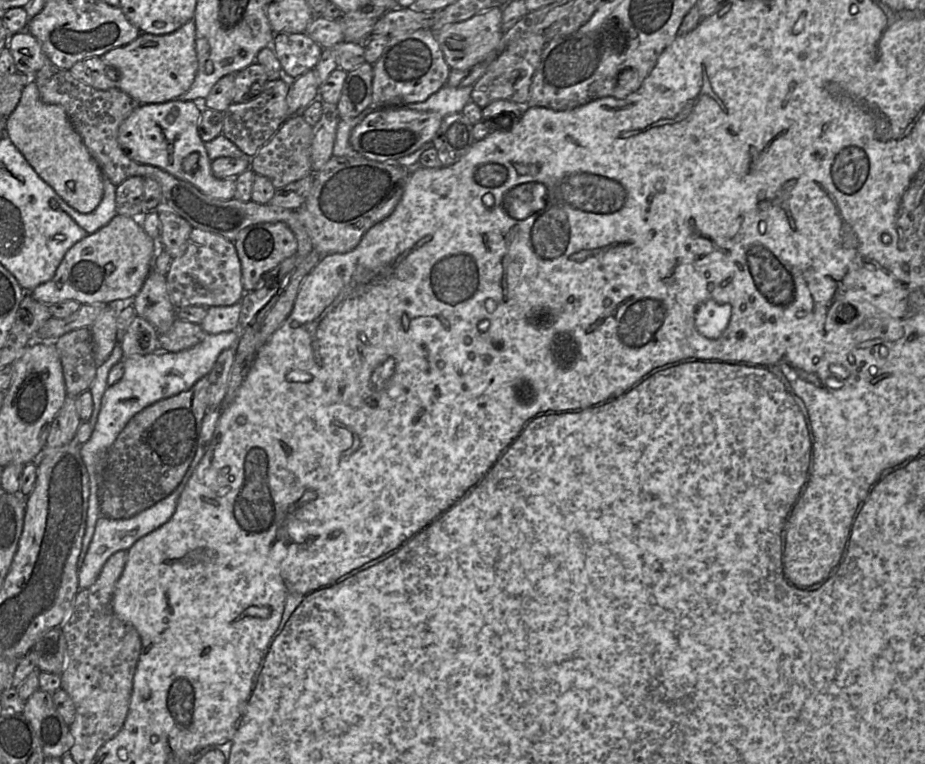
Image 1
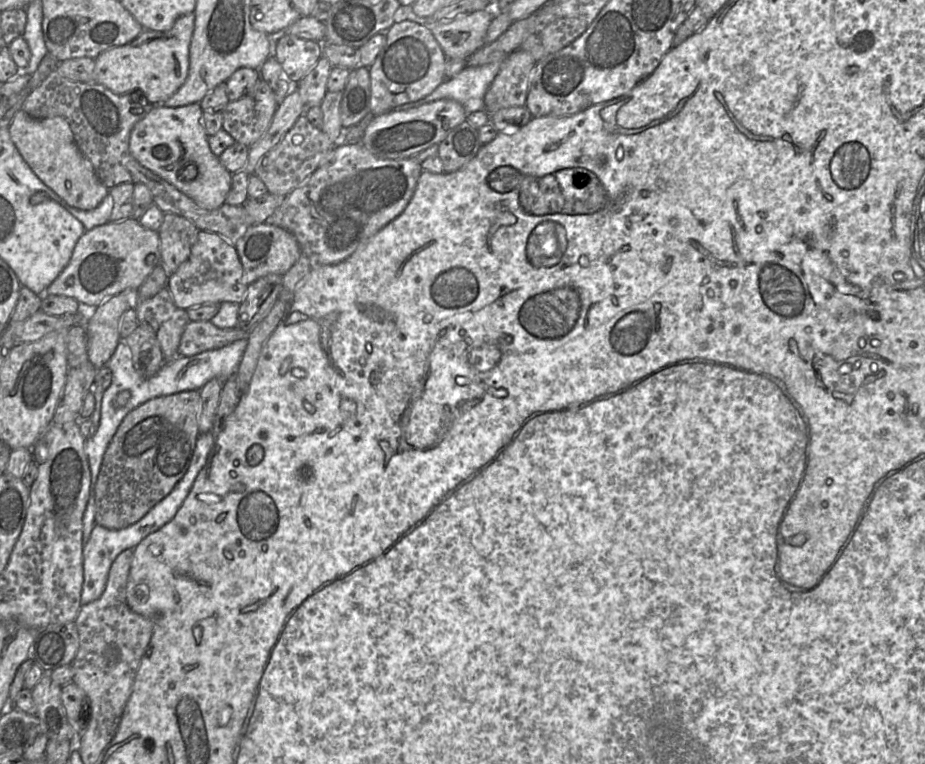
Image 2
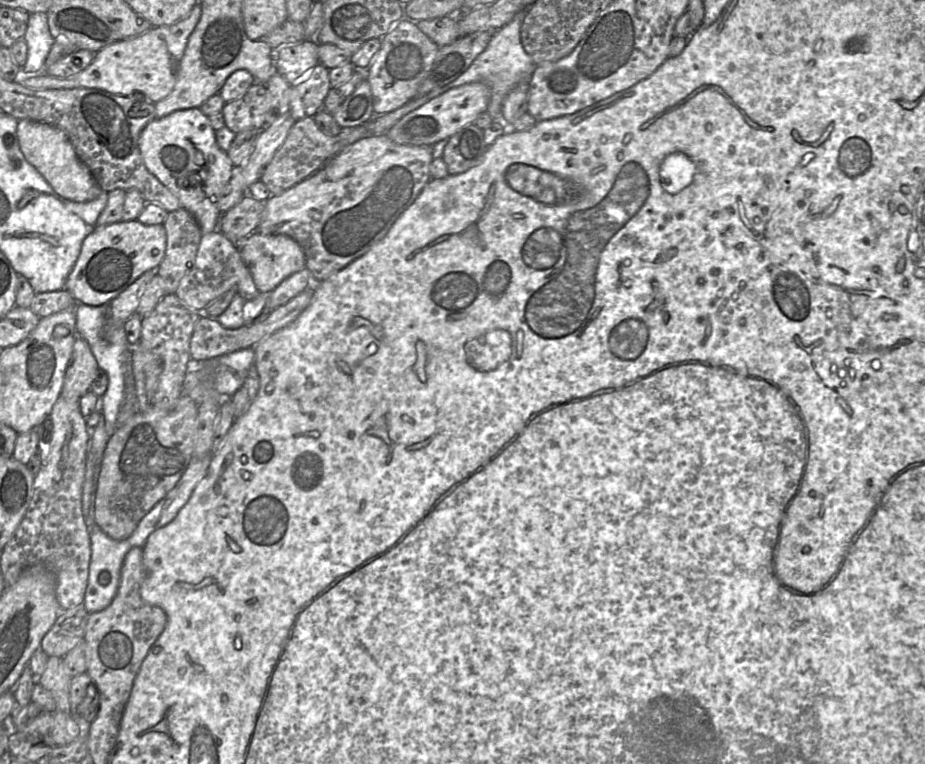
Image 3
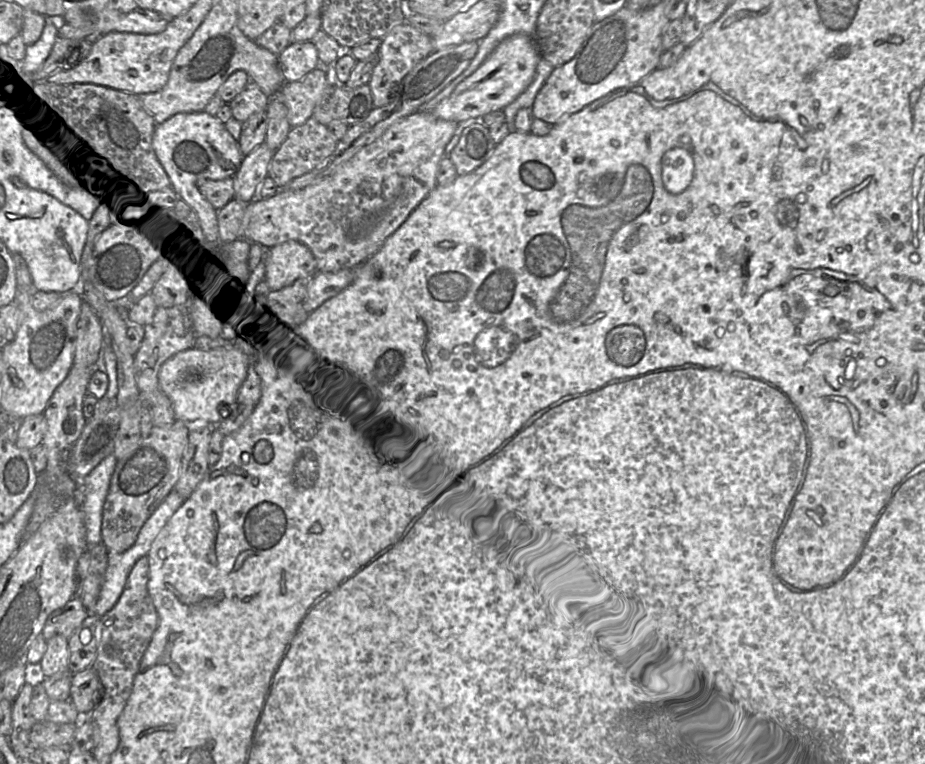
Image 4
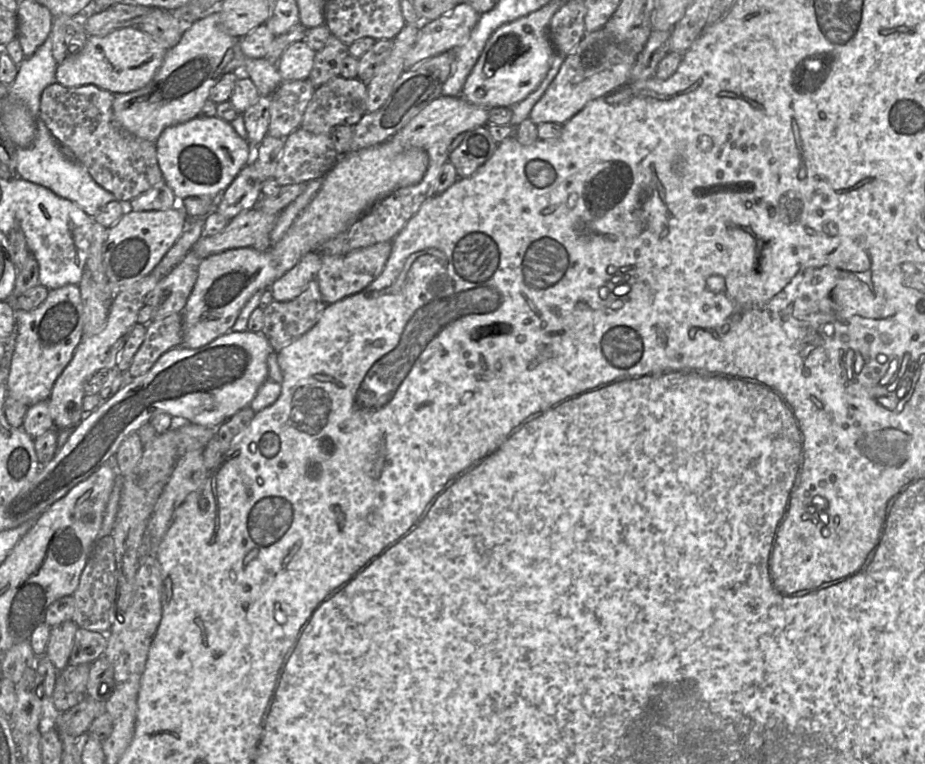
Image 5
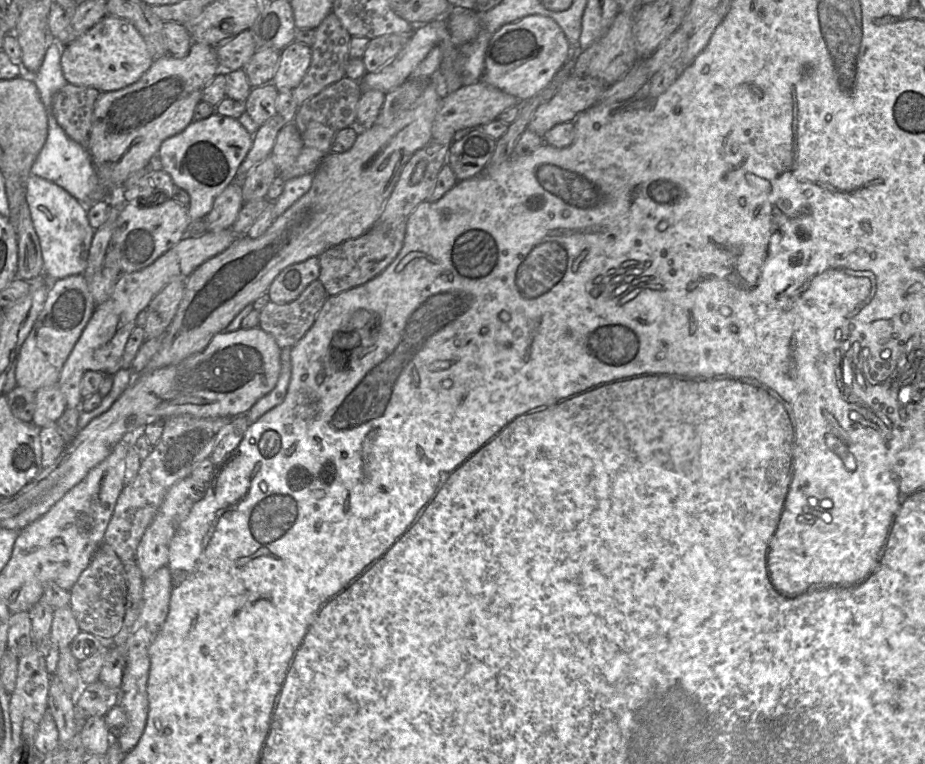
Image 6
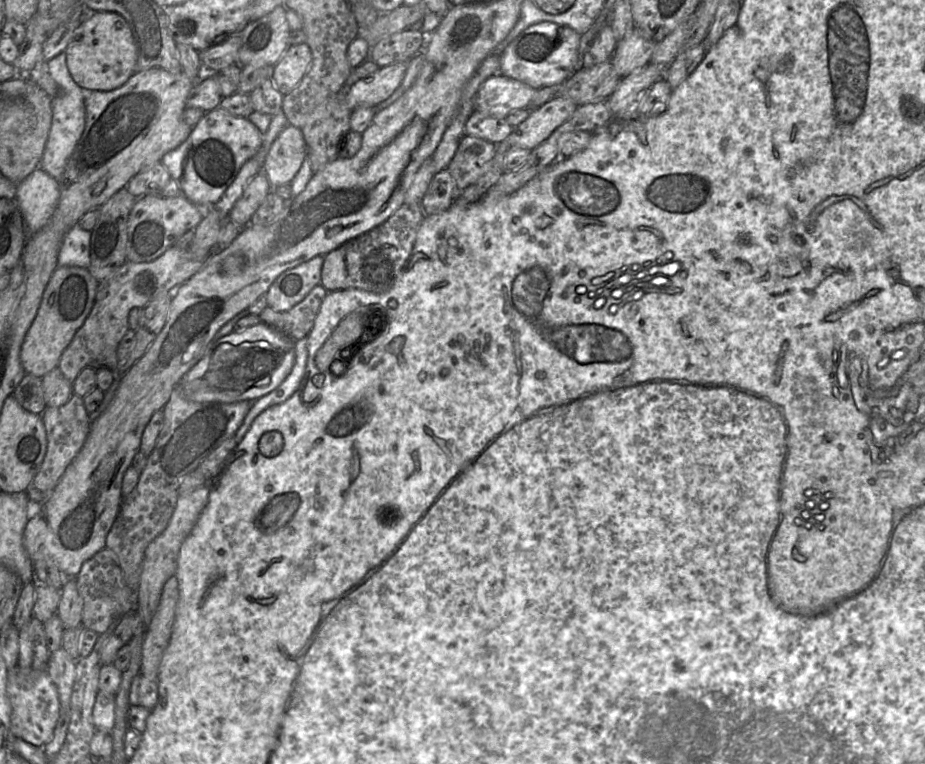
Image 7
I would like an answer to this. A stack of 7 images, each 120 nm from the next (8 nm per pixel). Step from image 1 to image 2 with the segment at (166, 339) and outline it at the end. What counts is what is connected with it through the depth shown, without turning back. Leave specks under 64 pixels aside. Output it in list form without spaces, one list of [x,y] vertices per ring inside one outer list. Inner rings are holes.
[[[190,321],[181,336],[178,352],[184,357],[225,347],[235,341],[248,339],[249,332],[240,327],[220,329],[210,321]]]

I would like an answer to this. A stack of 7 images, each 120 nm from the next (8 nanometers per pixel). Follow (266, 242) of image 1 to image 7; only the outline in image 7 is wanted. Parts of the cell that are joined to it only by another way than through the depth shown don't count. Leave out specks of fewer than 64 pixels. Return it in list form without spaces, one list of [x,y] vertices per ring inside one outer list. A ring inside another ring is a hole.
[[[315,256],[281,273],[266,292],[268,306],[278,312],[288,311],[321,283],[324,256]]]

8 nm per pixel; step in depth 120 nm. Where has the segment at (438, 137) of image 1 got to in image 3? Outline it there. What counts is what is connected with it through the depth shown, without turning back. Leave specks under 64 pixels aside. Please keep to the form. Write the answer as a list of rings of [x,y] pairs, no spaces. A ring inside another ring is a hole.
[[[469,124],[447,140],[441,158],[447,165],[448,174],[461,174],[477,165],[488,147],[483,130]]]

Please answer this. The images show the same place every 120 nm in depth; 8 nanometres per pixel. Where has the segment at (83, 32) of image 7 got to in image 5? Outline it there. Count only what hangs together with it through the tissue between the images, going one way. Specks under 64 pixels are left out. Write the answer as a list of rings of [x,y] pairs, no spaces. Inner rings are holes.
[[[136,26],[116,29],[105,36],[88,36],[79,53],[57,65],[55,82],[66,87],[92,84],[114,95],[129,93],[150,82],[167,50]]]

